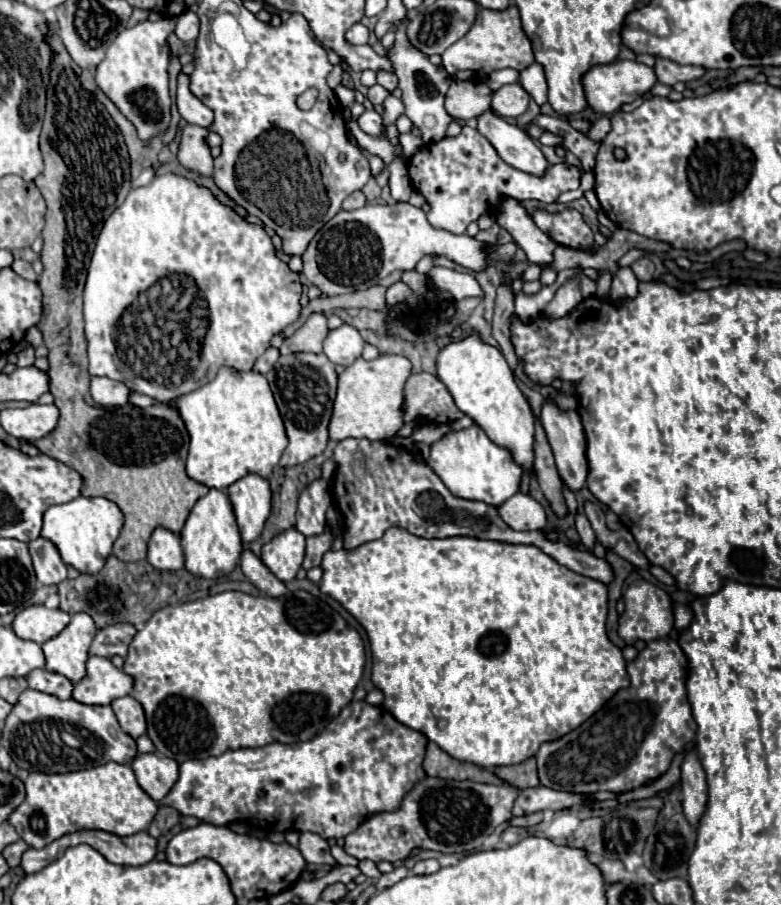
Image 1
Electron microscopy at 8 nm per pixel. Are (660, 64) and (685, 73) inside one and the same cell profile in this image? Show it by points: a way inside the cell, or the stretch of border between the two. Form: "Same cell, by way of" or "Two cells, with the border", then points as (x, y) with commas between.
Same cell, by way of (670, 66)

